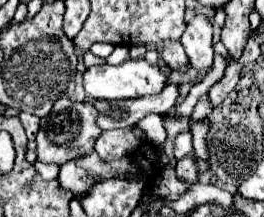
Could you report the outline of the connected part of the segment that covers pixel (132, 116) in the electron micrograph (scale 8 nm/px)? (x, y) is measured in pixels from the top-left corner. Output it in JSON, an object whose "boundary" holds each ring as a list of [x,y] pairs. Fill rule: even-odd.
{"boundary":[[[167,85],[161,93],[139,97],[139,99],[125,99],[125,101],[93,101],[93,105],[99,111],[97,125],[107,129],[123,129],[137,125],[141,119],[145,119],[151,113],[169,111],[175,105],[175,99],[179,95],[179,87]]]}

